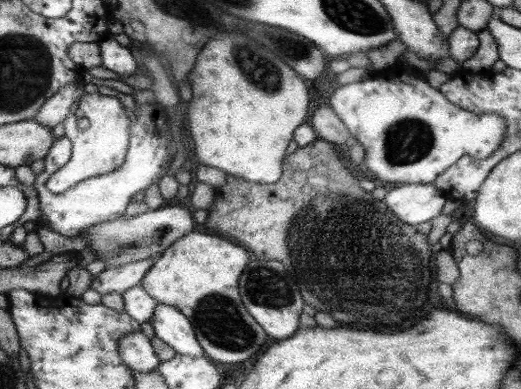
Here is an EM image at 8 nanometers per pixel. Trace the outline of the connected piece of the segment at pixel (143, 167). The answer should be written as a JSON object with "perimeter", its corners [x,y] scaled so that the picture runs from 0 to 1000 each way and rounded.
{"perimeter":[[[299,260],[263,270],[253,288],[259,306],[248,314],[248,370],[232,427],[209,445],[161,460],[113,499],[94,494],[88,465],[98,447],[129,419],[136,362],[125,350],[102,360],[98,383],[83,406],[84,437],[69,450],[65,470],[77,548],[86,558],[94,591],[136,612],[175,578],[217,568],[236,553],[259,496],[278,491],[290,470],[303,470],[313,455],[326,424],[321,391],[321,288]]]}

